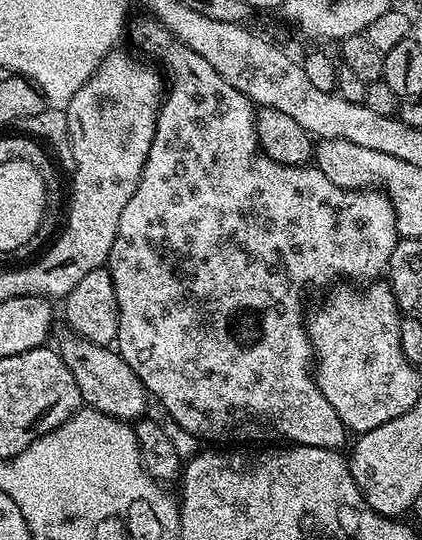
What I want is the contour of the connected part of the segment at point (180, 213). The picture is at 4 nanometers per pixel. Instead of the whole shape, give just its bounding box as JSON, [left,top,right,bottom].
[107,16,399,451]

